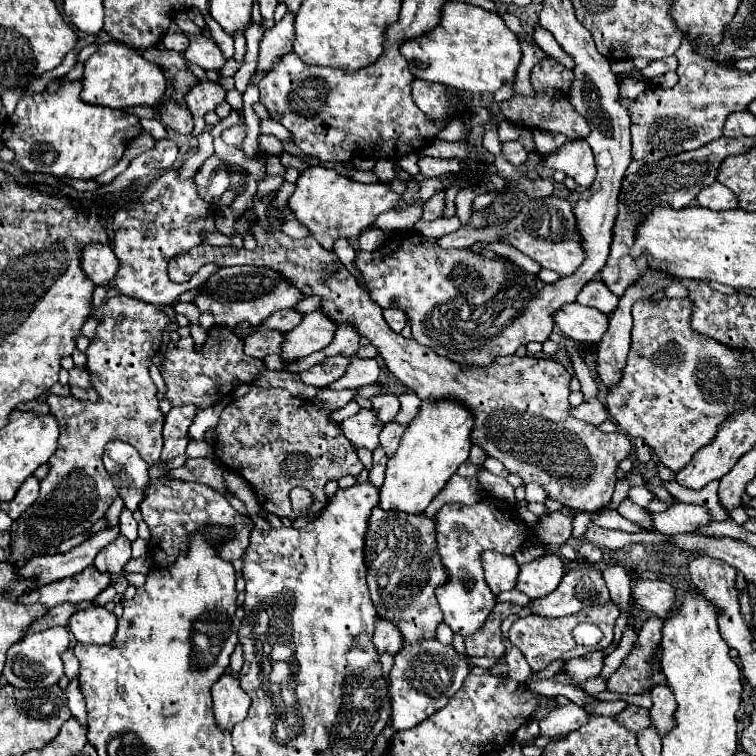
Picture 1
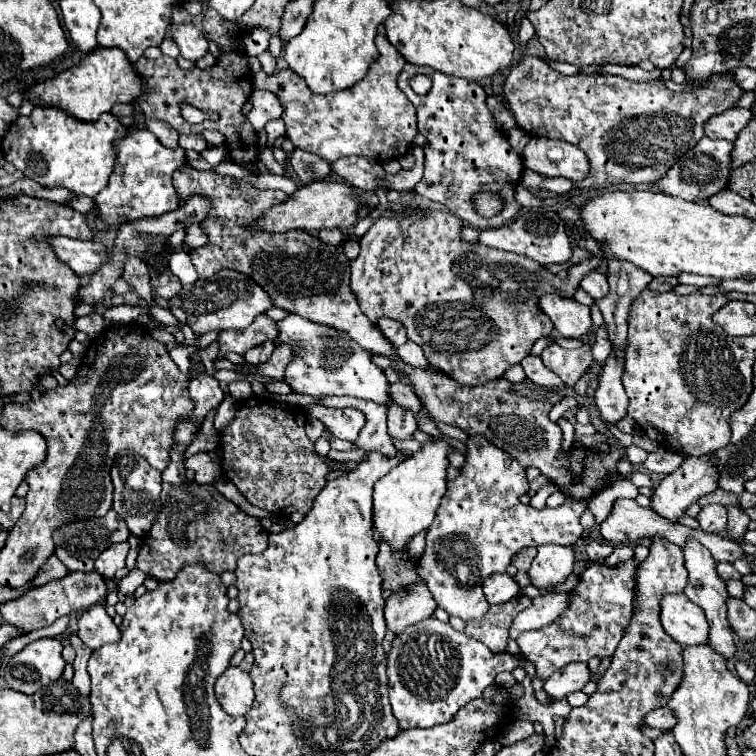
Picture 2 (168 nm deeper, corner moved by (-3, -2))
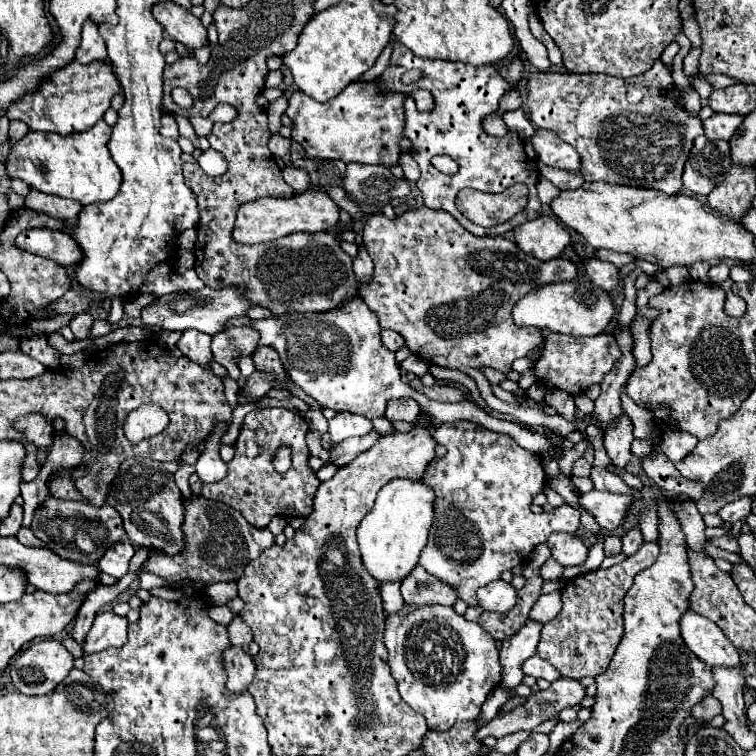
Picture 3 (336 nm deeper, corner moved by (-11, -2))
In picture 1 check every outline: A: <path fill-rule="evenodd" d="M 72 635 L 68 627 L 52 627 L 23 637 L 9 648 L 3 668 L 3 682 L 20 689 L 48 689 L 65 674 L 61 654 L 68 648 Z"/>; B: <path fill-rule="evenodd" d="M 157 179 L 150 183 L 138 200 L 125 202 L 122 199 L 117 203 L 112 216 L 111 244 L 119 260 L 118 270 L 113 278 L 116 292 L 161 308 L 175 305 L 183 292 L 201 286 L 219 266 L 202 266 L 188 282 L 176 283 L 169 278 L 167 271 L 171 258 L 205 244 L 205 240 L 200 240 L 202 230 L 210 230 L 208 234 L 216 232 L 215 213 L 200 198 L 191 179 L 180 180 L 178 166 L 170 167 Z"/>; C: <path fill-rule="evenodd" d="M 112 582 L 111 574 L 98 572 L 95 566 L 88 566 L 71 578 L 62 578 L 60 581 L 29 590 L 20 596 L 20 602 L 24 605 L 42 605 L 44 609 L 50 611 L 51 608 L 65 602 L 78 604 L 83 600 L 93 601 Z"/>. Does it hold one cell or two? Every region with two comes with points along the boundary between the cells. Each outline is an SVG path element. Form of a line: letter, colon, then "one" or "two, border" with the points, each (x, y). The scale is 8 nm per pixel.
A: one
B: one
C: one

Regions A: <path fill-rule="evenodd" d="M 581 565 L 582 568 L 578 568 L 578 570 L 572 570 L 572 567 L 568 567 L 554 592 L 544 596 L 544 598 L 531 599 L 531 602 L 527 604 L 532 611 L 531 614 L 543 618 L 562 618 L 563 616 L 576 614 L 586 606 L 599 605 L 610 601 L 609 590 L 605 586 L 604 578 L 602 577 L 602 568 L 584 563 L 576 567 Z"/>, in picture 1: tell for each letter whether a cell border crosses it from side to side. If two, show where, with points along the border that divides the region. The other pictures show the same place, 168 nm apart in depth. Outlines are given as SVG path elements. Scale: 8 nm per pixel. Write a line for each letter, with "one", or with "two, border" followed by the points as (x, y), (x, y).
A: one

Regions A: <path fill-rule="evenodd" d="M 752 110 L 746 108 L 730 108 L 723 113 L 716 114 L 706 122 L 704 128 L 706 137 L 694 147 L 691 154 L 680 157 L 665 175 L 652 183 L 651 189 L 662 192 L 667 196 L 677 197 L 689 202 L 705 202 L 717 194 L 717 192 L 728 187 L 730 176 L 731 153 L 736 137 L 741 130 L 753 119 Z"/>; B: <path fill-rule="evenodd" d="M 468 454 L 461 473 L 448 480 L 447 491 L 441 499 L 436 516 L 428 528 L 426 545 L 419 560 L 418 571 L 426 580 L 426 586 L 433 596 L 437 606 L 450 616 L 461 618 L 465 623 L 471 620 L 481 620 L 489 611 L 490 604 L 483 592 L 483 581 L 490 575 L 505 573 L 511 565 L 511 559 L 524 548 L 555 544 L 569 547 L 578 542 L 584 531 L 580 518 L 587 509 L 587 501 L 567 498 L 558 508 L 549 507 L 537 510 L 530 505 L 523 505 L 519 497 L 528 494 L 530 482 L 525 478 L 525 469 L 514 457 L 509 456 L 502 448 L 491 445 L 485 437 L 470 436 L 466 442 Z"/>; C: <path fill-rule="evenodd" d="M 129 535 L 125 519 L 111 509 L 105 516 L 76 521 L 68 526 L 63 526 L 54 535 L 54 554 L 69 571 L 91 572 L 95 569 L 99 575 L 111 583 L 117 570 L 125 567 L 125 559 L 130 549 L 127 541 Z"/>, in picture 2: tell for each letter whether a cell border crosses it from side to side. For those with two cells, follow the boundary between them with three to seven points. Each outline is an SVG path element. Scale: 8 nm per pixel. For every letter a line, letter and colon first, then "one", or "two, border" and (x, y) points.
A: two, border (706, 137), (727, 139), (732, 144)
B: one
C: two, border (126, 541), (112, 543), (105, 548), (94, 560), (94, 568)

